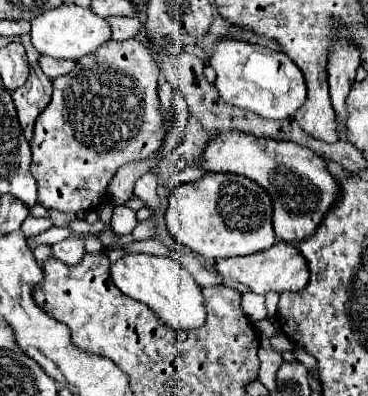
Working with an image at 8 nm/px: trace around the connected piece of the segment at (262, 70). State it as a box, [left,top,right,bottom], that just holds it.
[211,38,307,118]

